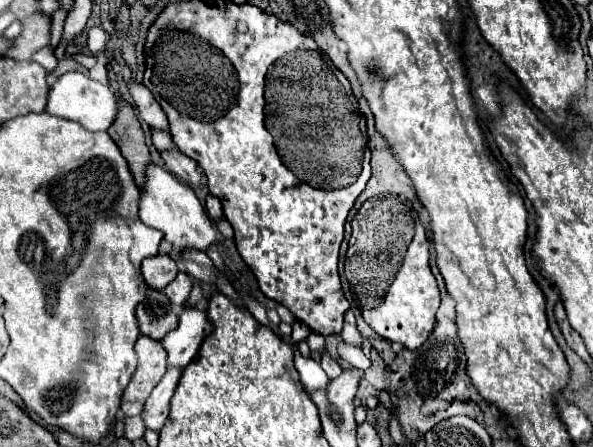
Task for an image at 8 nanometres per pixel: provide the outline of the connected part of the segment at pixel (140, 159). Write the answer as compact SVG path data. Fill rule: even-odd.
M119 98L119 110L117 110L117 120L109 126L109 136L125 156L129 170L135 178L135 182L141 186L143 184L143 170L151 162L149 158L149 148L145 144L143 130L139 126L139 120L133 112L133 106Z

